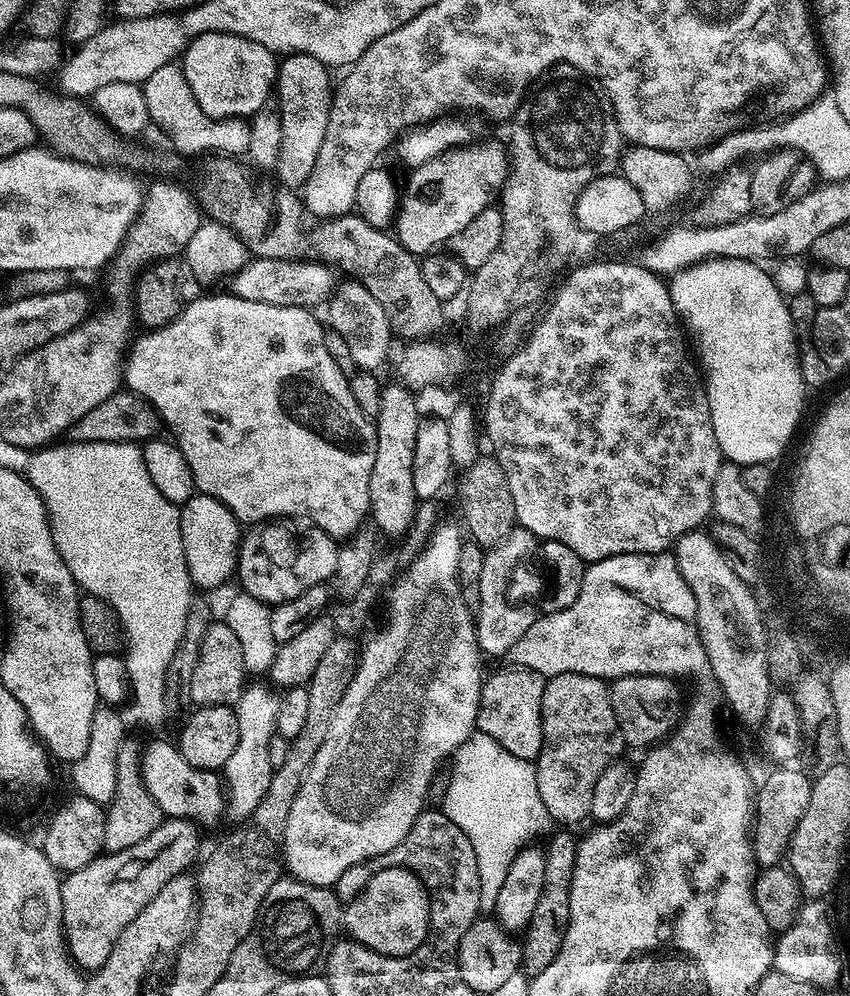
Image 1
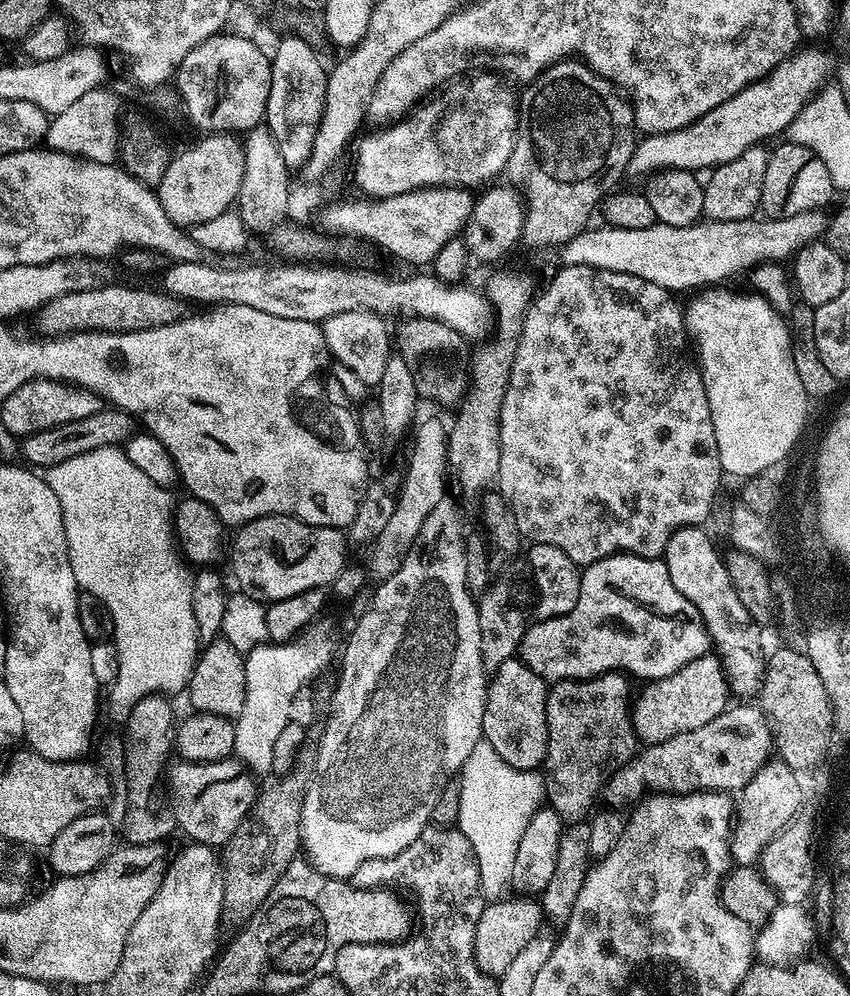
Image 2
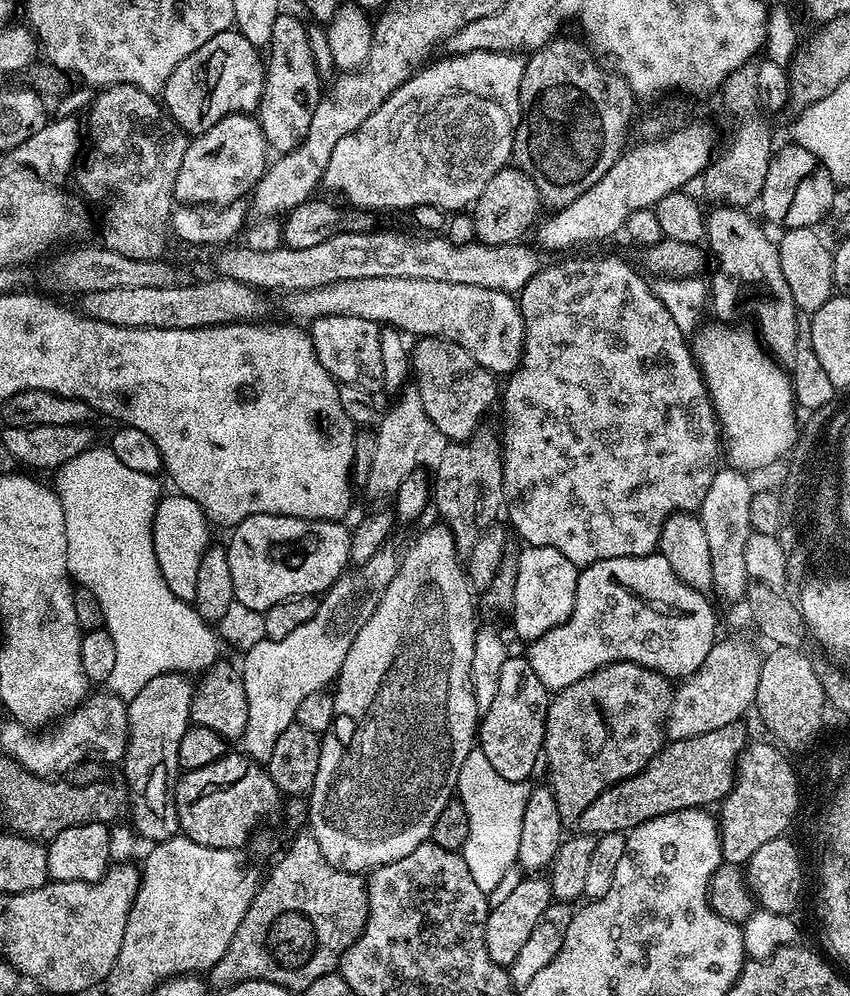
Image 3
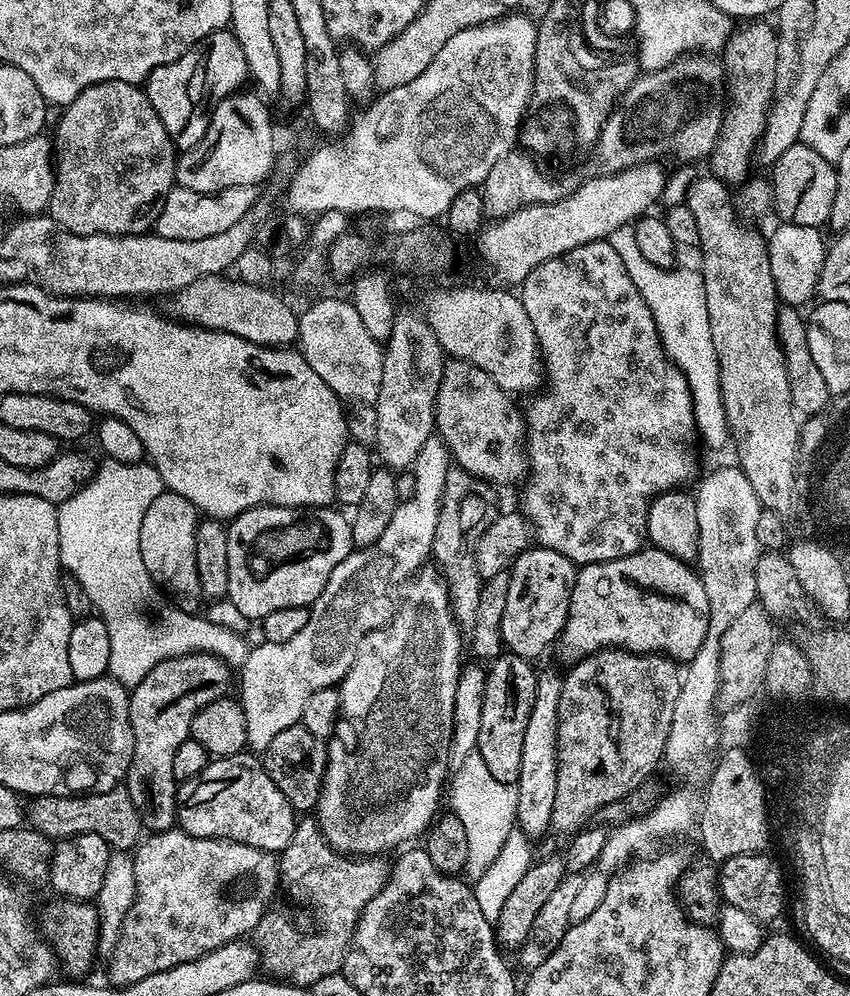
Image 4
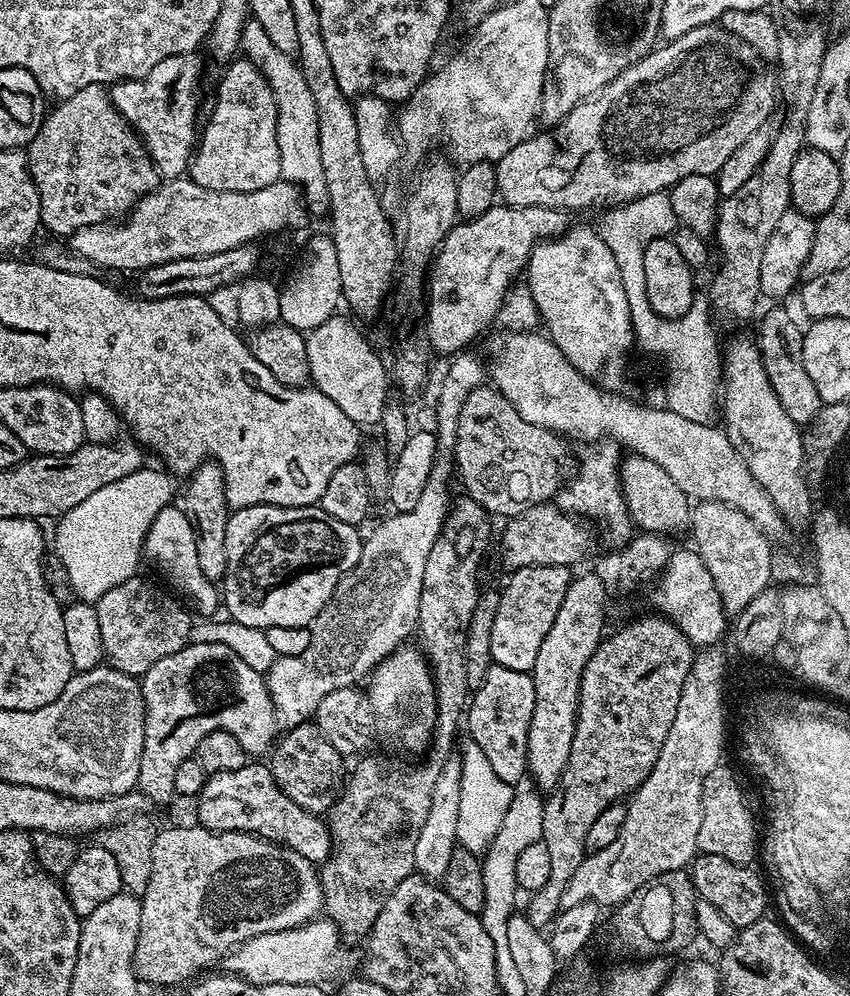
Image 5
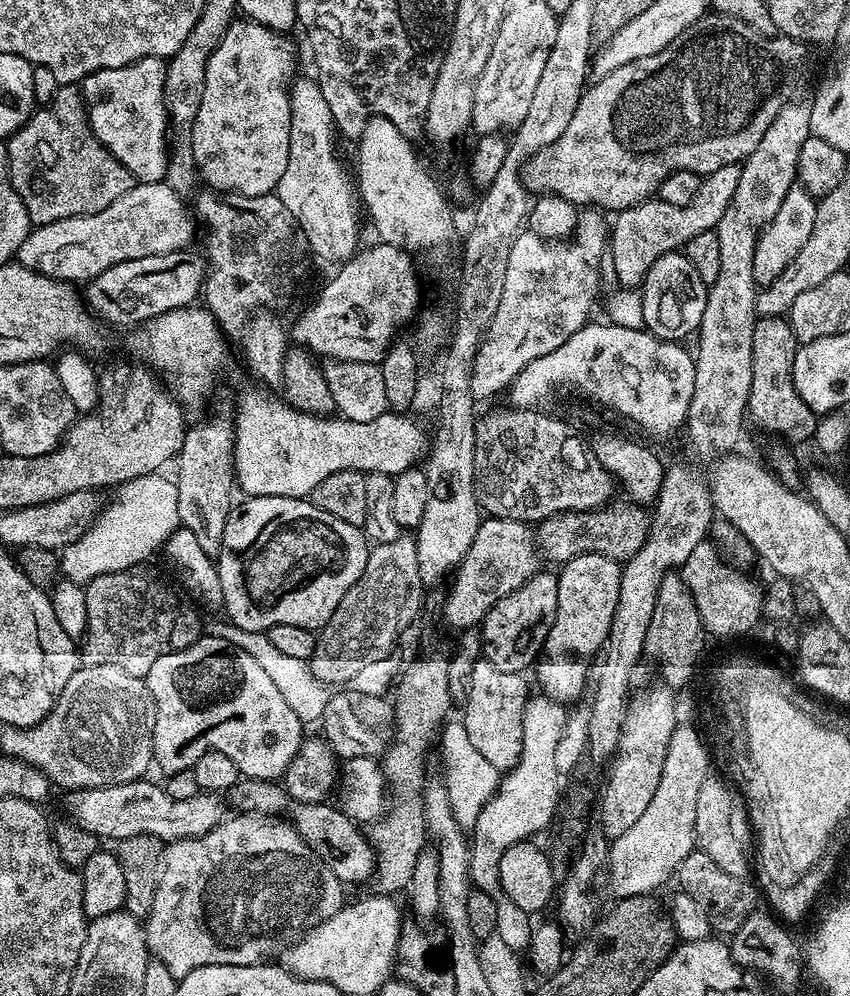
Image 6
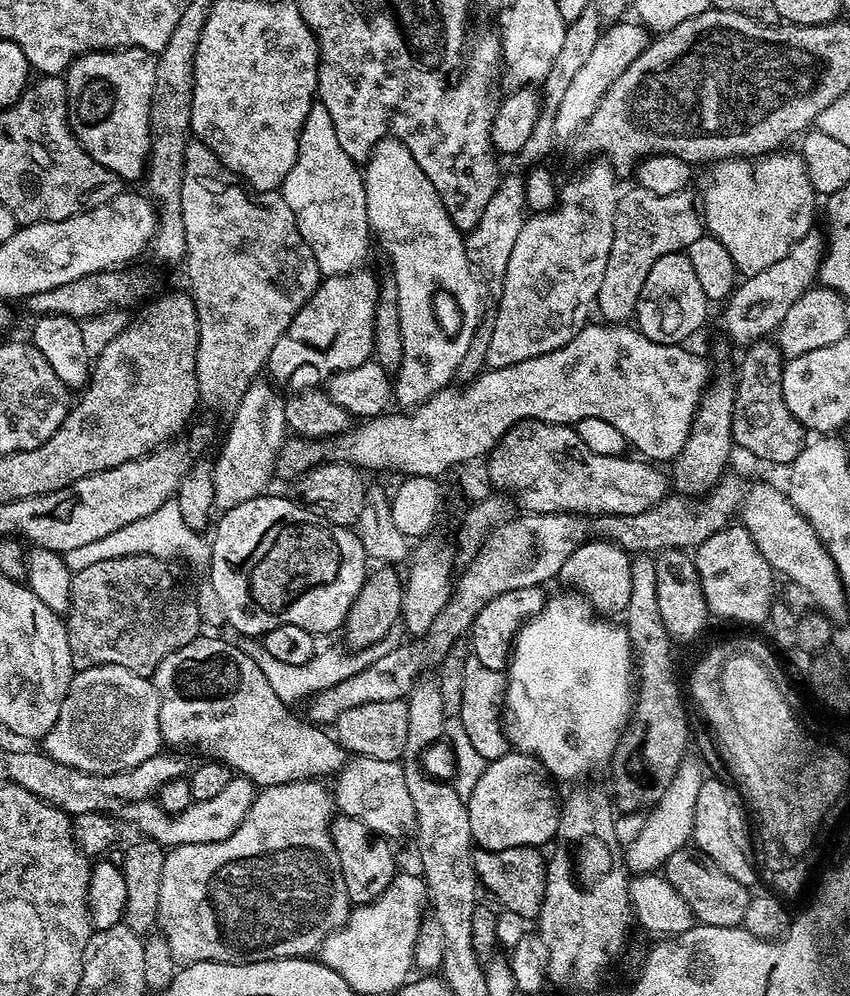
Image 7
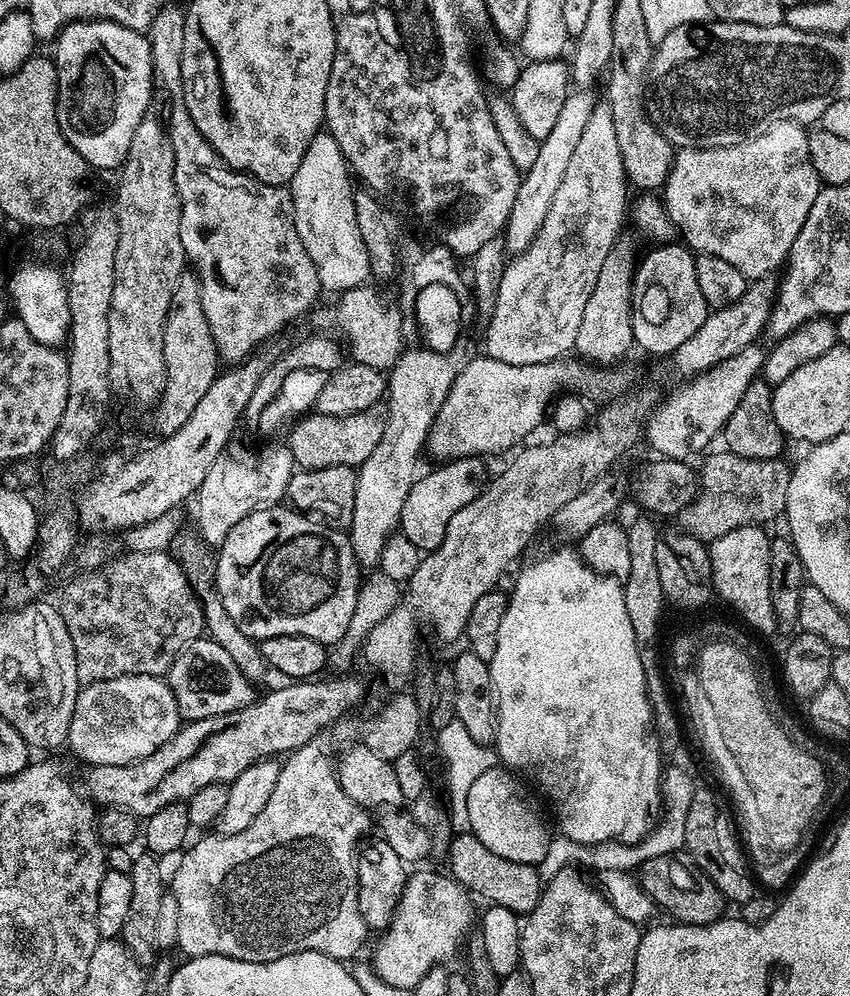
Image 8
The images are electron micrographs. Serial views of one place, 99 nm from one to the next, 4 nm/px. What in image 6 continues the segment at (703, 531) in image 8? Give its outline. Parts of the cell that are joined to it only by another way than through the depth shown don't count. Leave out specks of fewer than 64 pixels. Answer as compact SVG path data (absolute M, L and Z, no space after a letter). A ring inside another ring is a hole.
M635 502L623 503L614 508L597 508L595 512L559 512L556 516L539 521L534 535L541 557L545 561L557 560L557 565L560 566L582 554L602 554L617 562L634 558L634 554L642 550L642 542L646 542L648 537L650 516Z

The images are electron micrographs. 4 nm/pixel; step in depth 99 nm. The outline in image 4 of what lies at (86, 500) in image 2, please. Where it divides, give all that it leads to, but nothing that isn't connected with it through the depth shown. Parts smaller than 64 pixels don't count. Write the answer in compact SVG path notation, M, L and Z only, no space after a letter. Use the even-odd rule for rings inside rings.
M104 462L95 469L94 475L83 488L79 488L69 500L56 509L58 518L58 546L60 547L60 563L63 571L69 576L78 578L86 594L90 594L90 602L101 620L106 622L106 630L110 630L110 666L108 676L125 688L136 687L154 666L163 660L172 660L176 656L188 656L191 652L205 652L217 656L229 666L242 666L250 651L250 644L239 632L231 632L222 626L214 626L203 615L180 612L176 616L164 616L161 620L148 620L143 612L148 599L152 596L154 581L146 570L146 562L142 562L140 535L142 534L142 518L146 518L146 510L150 510L150 502L165 491L158 470L147 462L139 464L117 464Z

